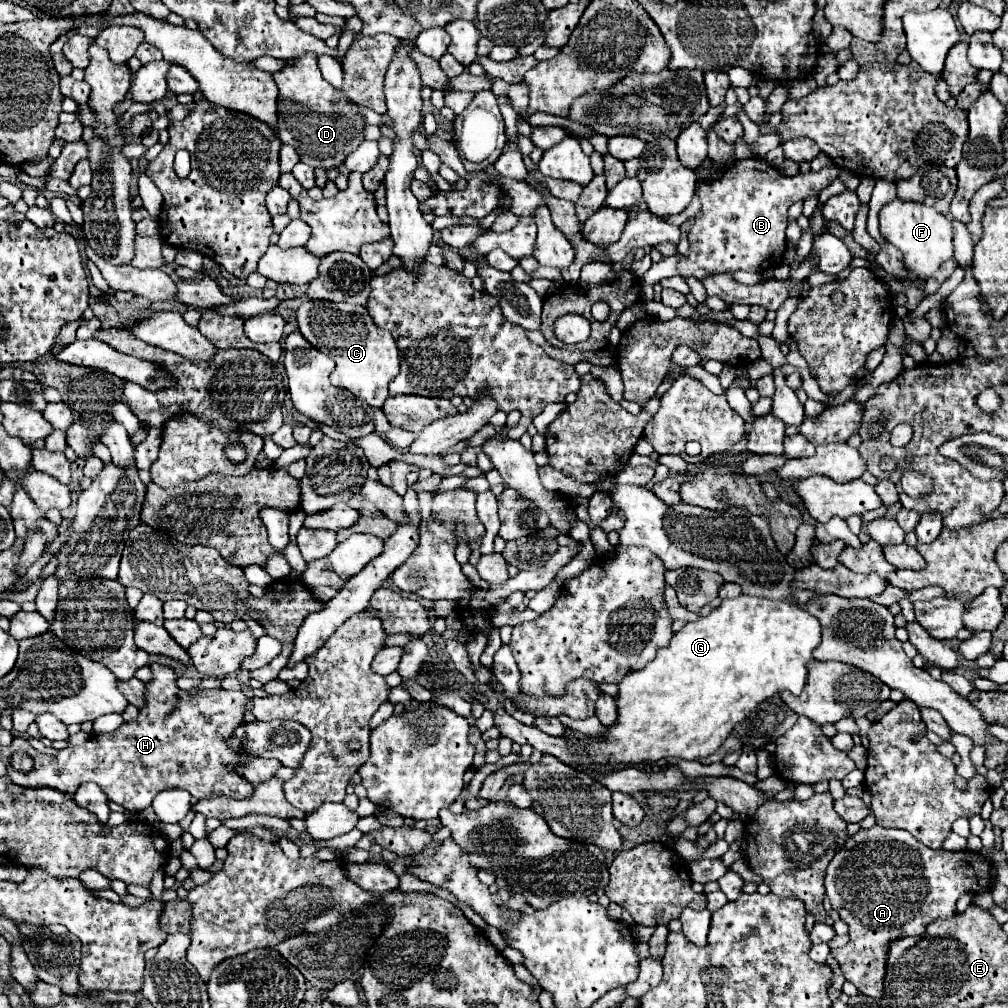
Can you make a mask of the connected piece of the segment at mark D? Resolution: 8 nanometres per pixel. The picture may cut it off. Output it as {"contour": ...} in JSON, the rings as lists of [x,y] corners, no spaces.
{"contour":[[[308,54],[292,60],[288,68],[274,74],[280,90],[278,98],[278,128],[276,134],[282,144],[292,146],[300,160],[312,168],[340,168],[348,154],[352,154],[364,142],[364,118],[360,108],[326,82],[320,74],[316,56]]]}

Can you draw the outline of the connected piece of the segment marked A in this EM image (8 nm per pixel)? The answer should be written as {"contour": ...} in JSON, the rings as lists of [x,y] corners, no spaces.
{"contour":[[[876,824],[870,830],[858,830],[850,836],[844,848],[832,858],[826,870],[826,896],[832,902],[832,908],[840,908],[840,918],[850,926],[850,942],[842,948],[831,950],[838,960],[842,974],[852,982],[862,994],[872,998],[882,998],[884,994],[884,974],[886,974],[886,952],[888,946],[906,936],[922,936],[926,926],[936,918],[952,918],[956,914],[956,902],[962,894],[984,894],[992,888],[992,864],[978,852],[960,850],[932,850],[920,844],[910,832],[892,830]]]}

